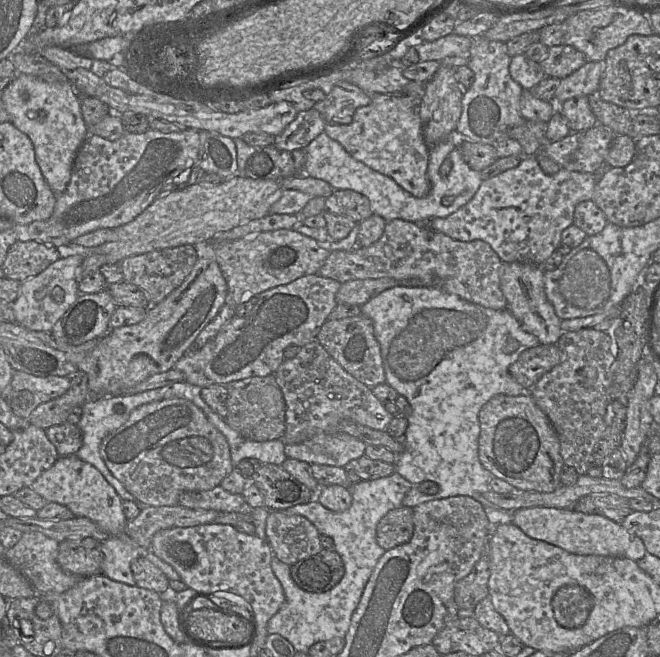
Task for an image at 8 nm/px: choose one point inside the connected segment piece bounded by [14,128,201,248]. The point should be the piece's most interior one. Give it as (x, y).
(112, 182)

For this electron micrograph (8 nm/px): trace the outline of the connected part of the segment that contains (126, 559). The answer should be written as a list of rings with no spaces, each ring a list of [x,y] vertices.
[[[76,455],[61,456],[30,487],[48,502],[68,507],[75,517],[85,517],[96,523],[106,534],[106,538],[101,541],[103,575],[111,580],[136,586],[131,562],[145,556],[145,550],[126,534],[128,520],[122,509],[122,499],[96,467]]]

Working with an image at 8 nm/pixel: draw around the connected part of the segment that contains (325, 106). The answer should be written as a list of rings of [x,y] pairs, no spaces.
[[[339,81],[314,108],[326,123],[348,125],[352,122],[355,111],[369,105],[371,101],[372,96],[358,86],[347,81]]]

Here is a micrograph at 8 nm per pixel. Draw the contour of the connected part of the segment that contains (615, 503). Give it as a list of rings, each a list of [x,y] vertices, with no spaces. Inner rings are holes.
[[[614,494],[587,495],[580,498],[573,509],[586,514],[598,514],[622,523],[632,512],[629,500]]]

